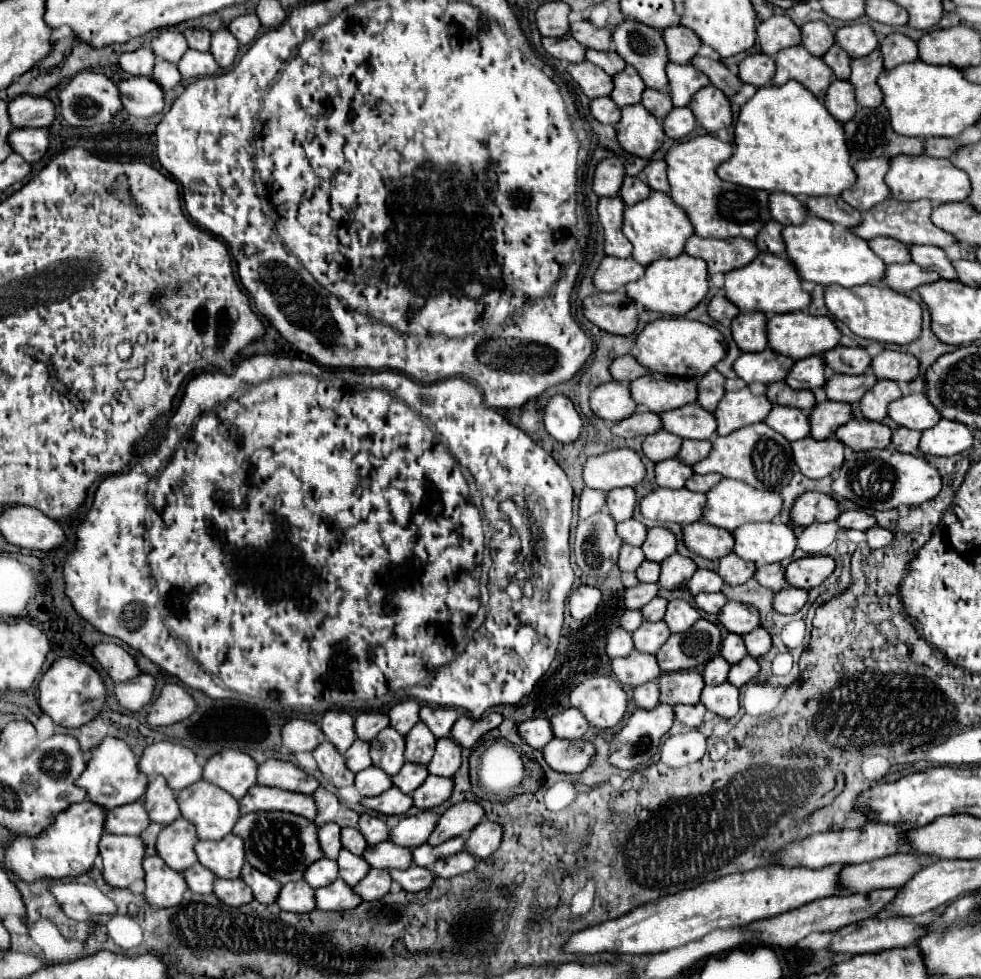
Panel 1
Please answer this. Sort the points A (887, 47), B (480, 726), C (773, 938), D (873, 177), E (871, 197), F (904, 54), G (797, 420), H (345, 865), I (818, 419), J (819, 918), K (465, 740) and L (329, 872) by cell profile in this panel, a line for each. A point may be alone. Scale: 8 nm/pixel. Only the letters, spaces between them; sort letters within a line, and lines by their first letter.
A F
B K
C J
D E
G
H
I
L

